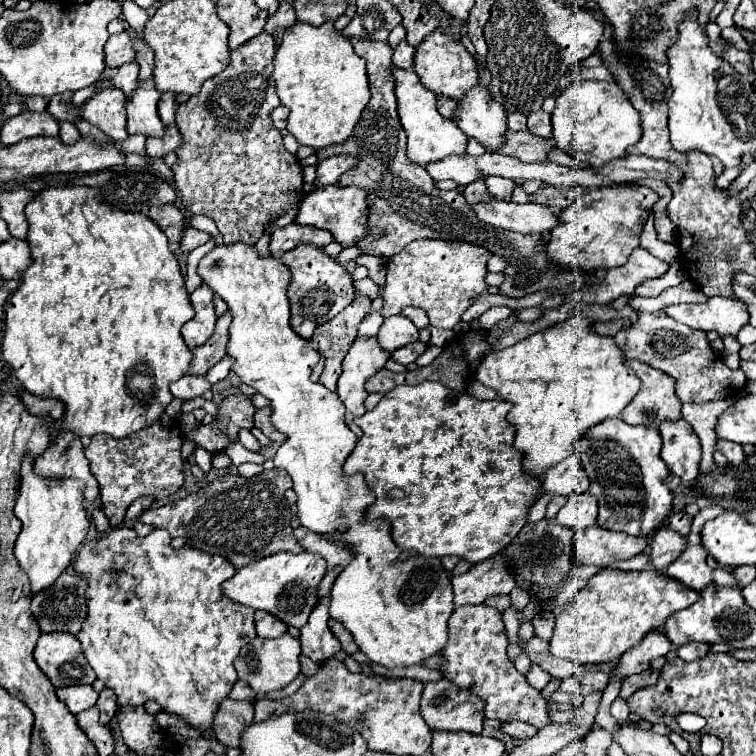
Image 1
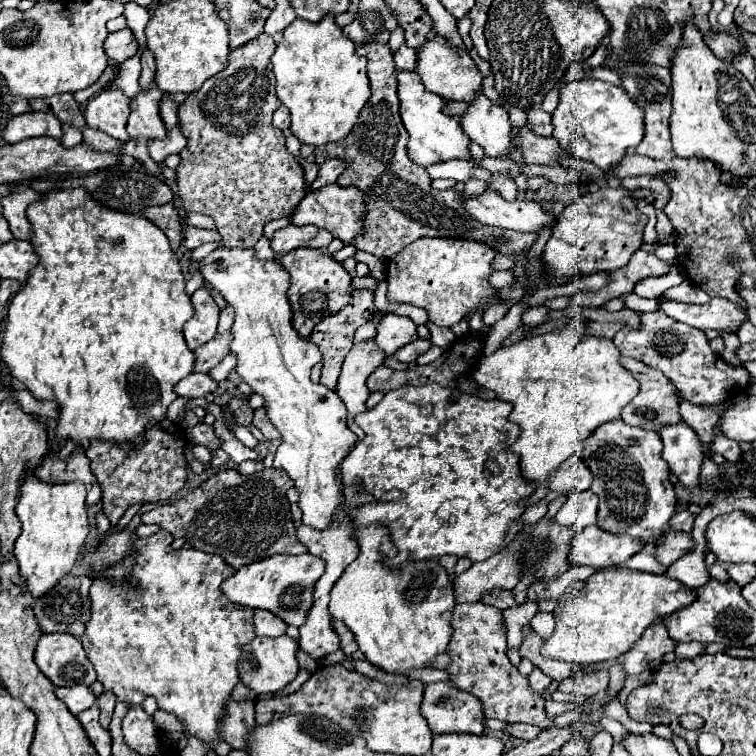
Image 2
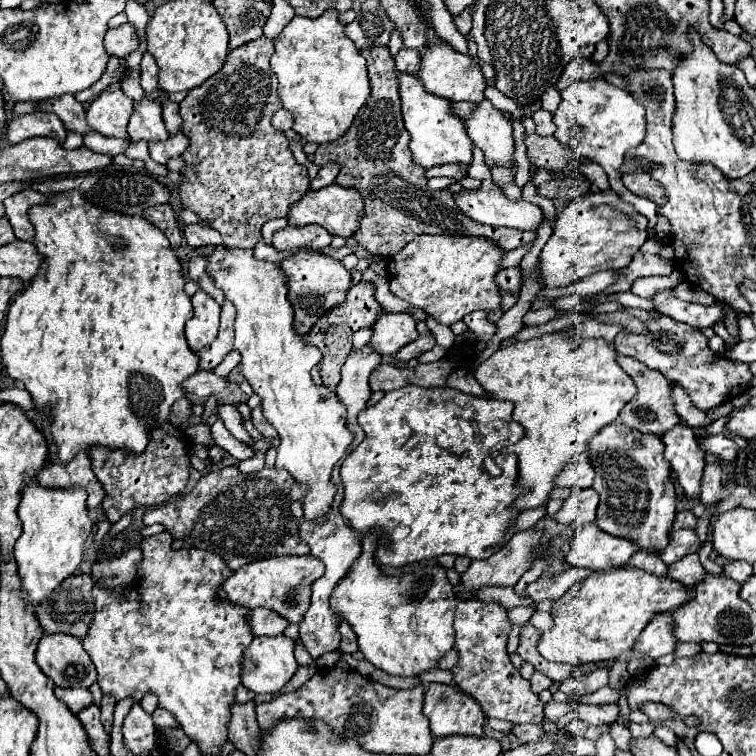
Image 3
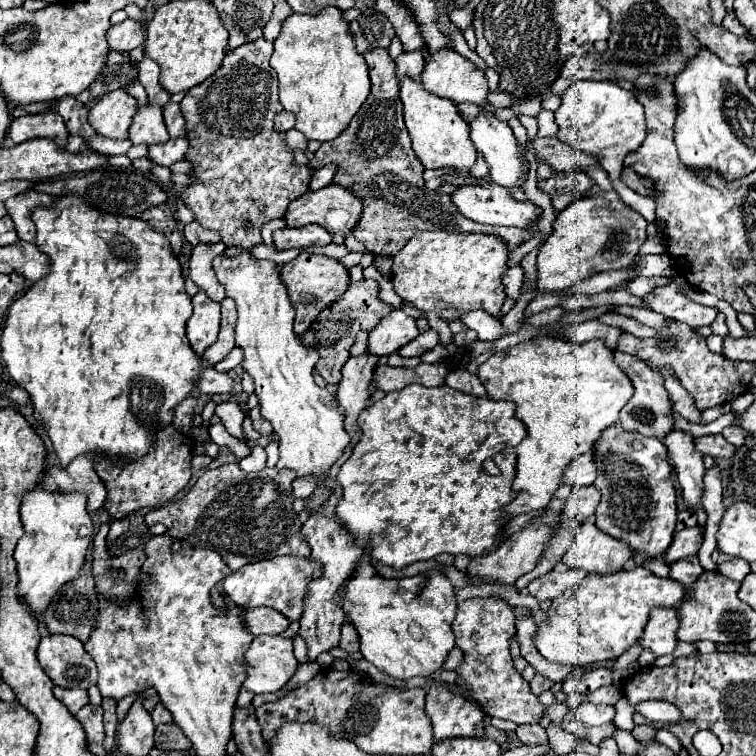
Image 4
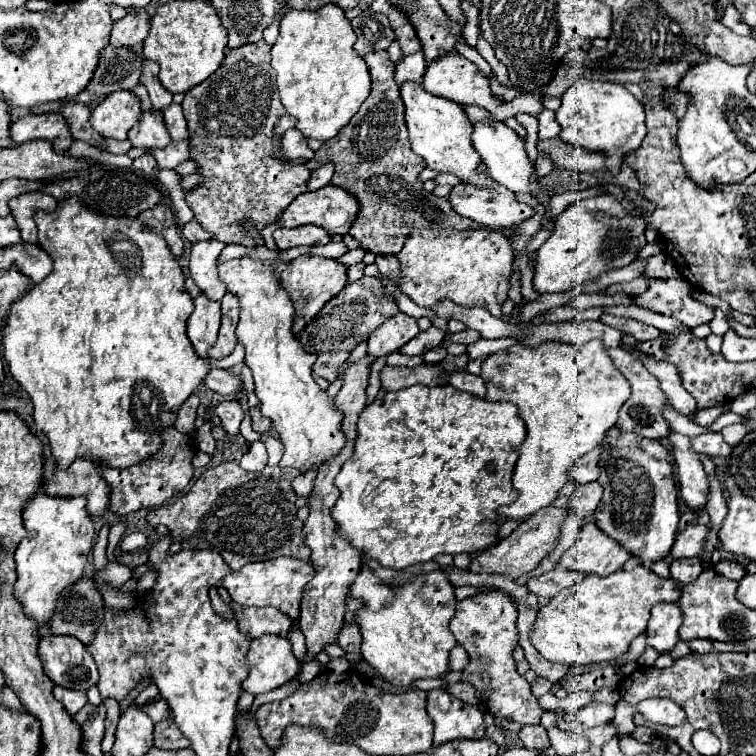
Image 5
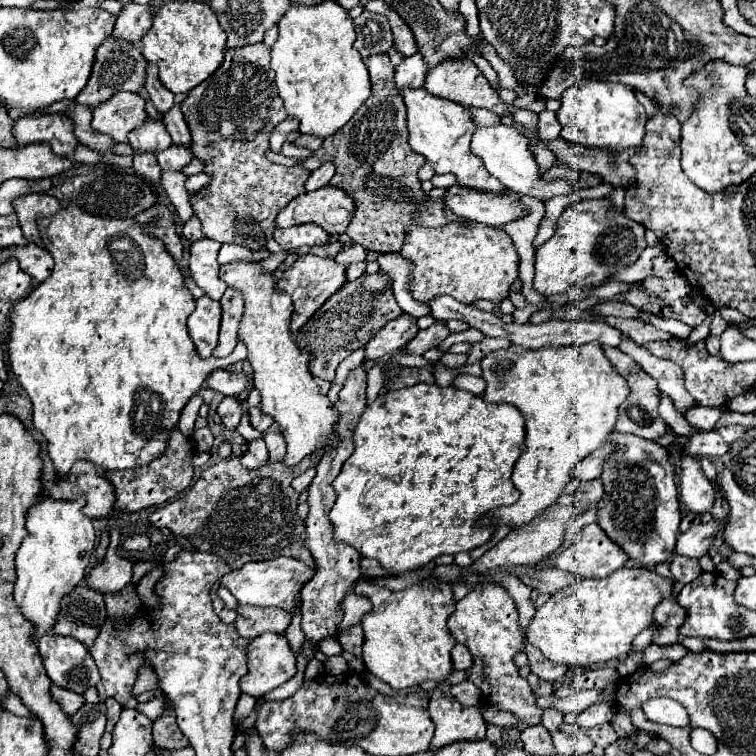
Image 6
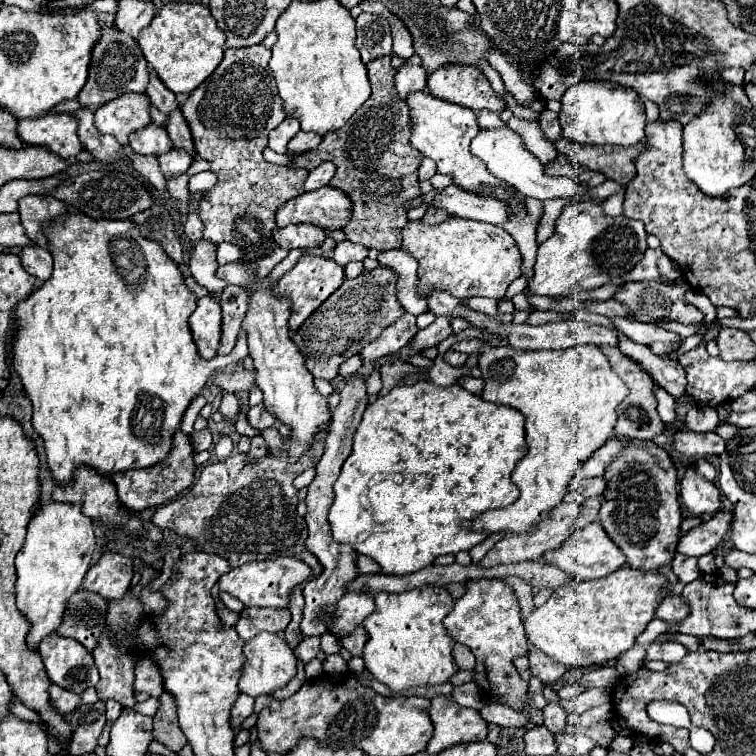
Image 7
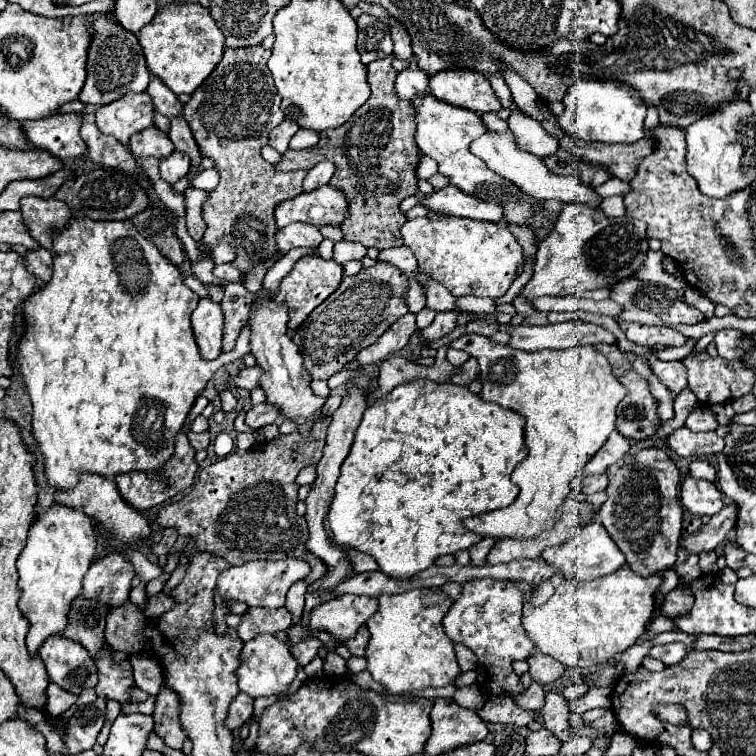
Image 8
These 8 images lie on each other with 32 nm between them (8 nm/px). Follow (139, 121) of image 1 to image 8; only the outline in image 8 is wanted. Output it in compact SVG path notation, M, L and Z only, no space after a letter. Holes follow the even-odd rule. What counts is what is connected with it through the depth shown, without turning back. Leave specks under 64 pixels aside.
M148 128L144 132L130 136L130 150L134 156L140 156L140 158L148 158L148 156L164 158L174 148L172 148L172 142L168 140L166 132L162 132L158 128Z

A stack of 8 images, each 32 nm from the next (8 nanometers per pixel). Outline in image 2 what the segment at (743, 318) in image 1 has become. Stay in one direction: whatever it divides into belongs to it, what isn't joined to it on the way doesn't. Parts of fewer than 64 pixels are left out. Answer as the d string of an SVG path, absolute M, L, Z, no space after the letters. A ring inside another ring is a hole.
M712 298L708 304L682 304L682 302L662 302L660 310L670 318L684 322L698 330L718 330L718 332L738 332L740 324L746 322L746 310L726 298Z

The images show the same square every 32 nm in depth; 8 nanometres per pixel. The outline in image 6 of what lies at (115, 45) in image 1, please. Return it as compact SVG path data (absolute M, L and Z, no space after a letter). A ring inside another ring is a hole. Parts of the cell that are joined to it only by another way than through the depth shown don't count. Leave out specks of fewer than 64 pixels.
M124 4L122 14L116 18L112 36L116 40L126 40L126 42L140 42L142 36L148 32L152 24L152 14L150 6L140 6L140 4Z

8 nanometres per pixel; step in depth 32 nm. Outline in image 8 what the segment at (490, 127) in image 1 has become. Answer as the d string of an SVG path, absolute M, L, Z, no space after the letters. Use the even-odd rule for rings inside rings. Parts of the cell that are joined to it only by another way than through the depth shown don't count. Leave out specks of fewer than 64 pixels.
M488 130L486 134L482 134L480 138L476 138L472 142L470 152L476 154L478 158L482 158L492 172L502 176L510 184L518 186L524 194L528 194L528 196L532 196L536 200L550 200L550 198L554 198L554 200L560 200L560 202L566 202L566 204L570 204L570 202L584 202L590 208L600 208L602 200L590 186L580 184L580 180L576 176L550 174L546 164L538 156L518 148L516 136L510 130L506 130L506 132L492 132L492 130Z

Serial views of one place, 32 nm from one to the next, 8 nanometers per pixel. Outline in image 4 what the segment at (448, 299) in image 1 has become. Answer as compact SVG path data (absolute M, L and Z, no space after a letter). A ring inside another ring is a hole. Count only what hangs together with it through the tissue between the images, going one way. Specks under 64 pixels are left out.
M416 232L416 236L396 256L392 256L392 284L394 292L402 300L414 304L420 310L436 312L446 322L458 320L462 314L480 308L496 316L506 298L504 286L500 282L500 276L508 270L506 260L508 260L508 248L496 236L458 234L458 232Z

